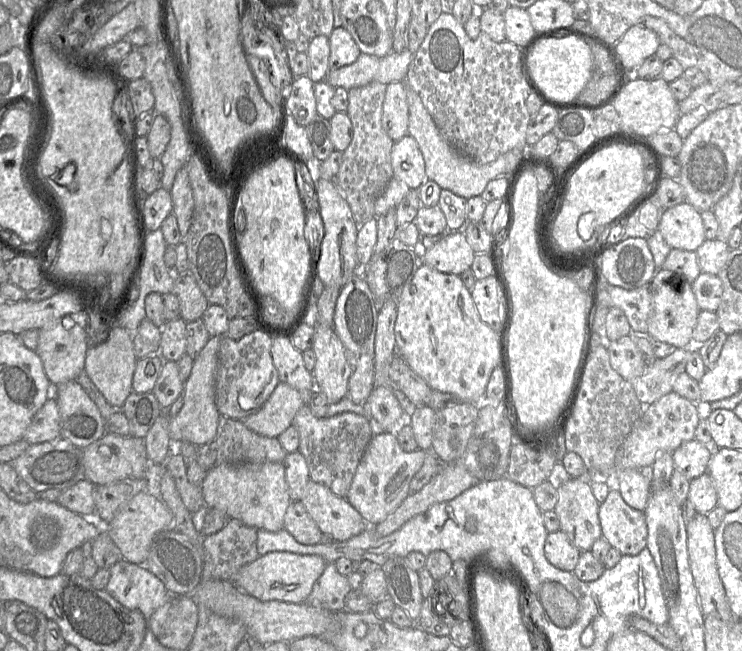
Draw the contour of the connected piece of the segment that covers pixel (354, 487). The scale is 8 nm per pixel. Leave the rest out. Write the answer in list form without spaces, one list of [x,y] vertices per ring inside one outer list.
[[[395,432],[373,435],[357,466],[346,500],[370,526],[384,521],[411,493],[410,481],[422,467],[426,454],[426,450],[419,448],[405,452]]]

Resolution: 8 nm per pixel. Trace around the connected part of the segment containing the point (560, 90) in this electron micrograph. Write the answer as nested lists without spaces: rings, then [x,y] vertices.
[[[574,36],[535,41],[524,54],[524,64],[532,85],[551,101],[569,101],[578,97],[592,76],[593,54],[590,44]]]

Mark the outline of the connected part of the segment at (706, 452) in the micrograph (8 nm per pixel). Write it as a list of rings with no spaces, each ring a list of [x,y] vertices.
[[[695,438],[686,441],[672,453],[674,469],[679,470],[691,481],[707,472],[714,449],[718,448],[705,445]]]

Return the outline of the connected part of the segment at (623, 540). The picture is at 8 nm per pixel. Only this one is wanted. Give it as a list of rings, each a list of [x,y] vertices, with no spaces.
[[[611,487],[606,499],[599,505],[598,517],[602,536],[622,555],[637,555],[647,546],[648,529],[645,513],[630,507],[617,487]]]

